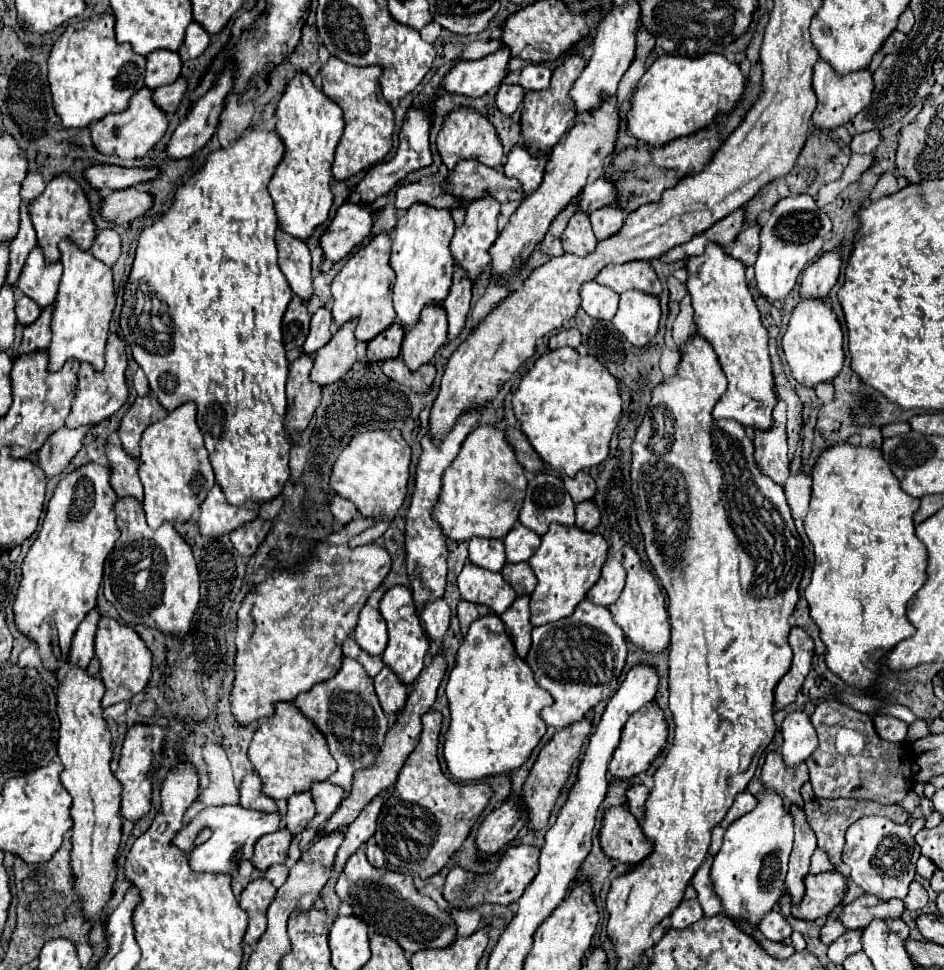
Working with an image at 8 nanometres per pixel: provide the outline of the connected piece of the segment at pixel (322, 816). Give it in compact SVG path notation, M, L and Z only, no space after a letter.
M329 781L313 783L311 793L317 807L317 815L313 817L311 823L323 823L327 817L331 817L331 813L335 813L335 809L341 805L343 799L343 789Z

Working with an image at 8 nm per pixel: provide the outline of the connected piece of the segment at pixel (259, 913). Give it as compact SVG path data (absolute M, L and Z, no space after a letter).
M257 877L253 879L241 893L239 897L239 905L247 911L249 915L249 925L247 925L247 933L243 937L243 941L247 945L255 945L257 939L265 933L267 927L267 917L265 911L269 907L269 903L275 897L275 887L271 881L267 881L265 877Z

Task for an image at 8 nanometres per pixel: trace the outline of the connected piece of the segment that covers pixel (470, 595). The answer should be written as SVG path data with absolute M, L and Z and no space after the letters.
M465 563L463 571L459 573L457 587L463 599L487 605L497 615L501 615L517 597L501 573L491 573L489 569L479 569L479 565L471 563Z

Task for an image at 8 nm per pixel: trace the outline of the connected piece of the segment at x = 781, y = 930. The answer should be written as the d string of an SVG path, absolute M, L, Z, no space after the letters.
M771 911L759 925L759 931L771 941L783 941L783 937L791 937L791 927L779 911Z

